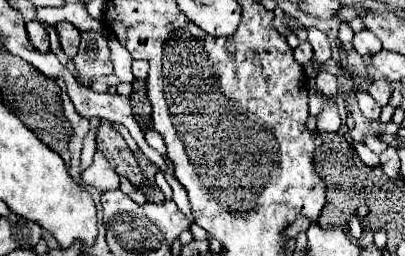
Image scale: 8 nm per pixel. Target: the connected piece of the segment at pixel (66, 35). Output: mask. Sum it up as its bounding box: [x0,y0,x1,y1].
[55,21,81,59]

